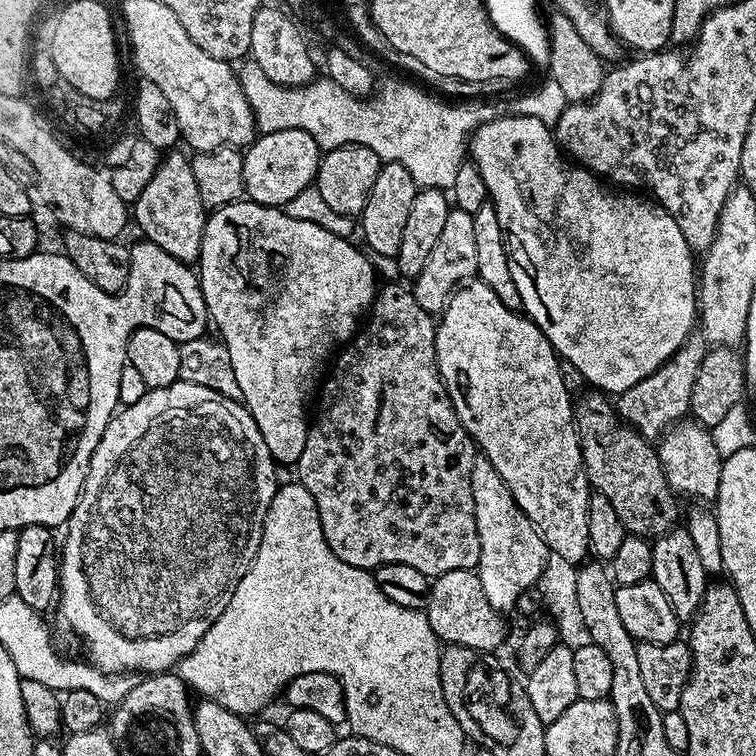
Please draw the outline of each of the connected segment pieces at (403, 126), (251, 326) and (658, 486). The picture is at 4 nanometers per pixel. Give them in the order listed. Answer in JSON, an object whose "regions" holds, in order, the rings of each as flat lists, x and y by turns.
{"regions":[[[250,54,235,61,235,65,238,78,242,78,242,86,246,86,249,95,255,100,263,127,269,133,285,132,300,135,316,154,341,148,343,144,370,146,370,150,378,154,381,165,398,166,406,173,406,178,410,178,416,184,433,184,442,190,451,190,454,186,454,177,458,175,458,166,465,163,466,147,472,139,473,132,481,124,495,120,498,115,498,109,492,102,485,102,480,98,464,98,459,102,449,102,439,95,431,96,426,90,427,87,419,88,415,84,417,82,415,79,405,78,400,74,394,74,396,76,390,77,389,80,378,81,373,86,372,92,360,93,354,92,352,90,354,88,343,80,321,70,312,70,309,76,301,75,299,78,272,76,266,70,262,70,258,58]],[[237,202,226,210,207,217,198,273,200,296,204,299,204,308,208,311,213,326,216,327,215,339,226,354,226,362,230,362,230,374,234,374,234,386,238,386,239,407,244,413,244,419,254,430,269,461,276,463,277,460,280,464,286,463,287,460,288,463,295,461,298,450,302,446,302,438,306,438,310,405,326,365,348,343,350,337,357,331,358,325,376,305,380,292,380,289,378,290,380,272,376,268,379,268,377,261,357,247,355,243,342,238,334,238,334,234,322,230,322,226,314,226,314,222,302,222,302,218,290,218,282,210,255,208,249,204]],[[585,391,575,401,574,419,591,491,610,501,625,533,655,538,677,527,678,500,666,482,655,447,621,420,613,401,599,391]]]}

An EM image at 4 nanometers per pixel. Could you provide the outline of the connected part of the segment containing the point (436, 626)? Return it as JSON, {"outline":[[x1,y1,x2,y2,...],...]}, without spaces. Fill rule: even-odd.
{"outline":[[471,568,427,577,418,615,429,633,437,641,444,640,445,645,457,644,470,650,495,653,496,647,504,640,505,617,486,602,479,571]]}

